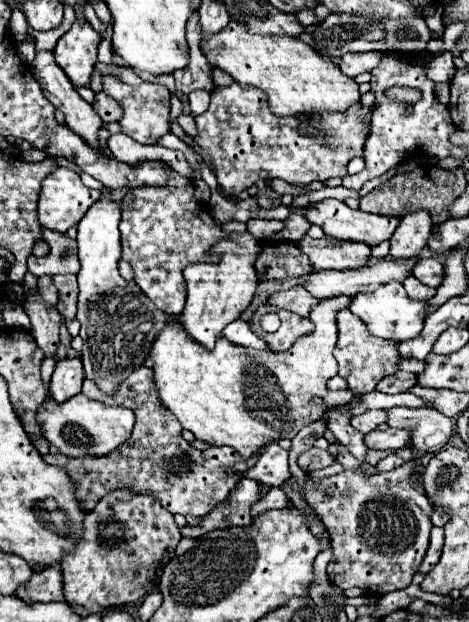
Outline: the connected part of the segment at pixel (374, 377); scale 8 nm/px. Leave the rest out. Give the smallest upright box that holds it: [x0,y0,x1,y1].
[335,310,399,394]

